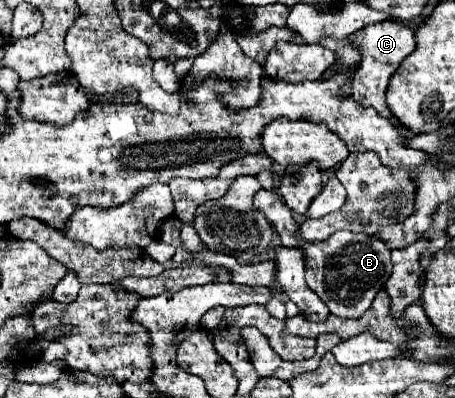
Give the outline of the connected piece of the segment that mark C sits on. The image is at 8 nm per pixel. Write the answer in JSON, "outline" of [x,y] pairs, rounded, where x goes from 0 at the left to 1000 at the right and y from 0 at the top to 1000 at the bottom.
{"outline":[[[857,48],[857,53],[826,58],[826,63],[809,63],[791,78],[782,78],[778,93],[769,93],[769,98],[778,108],[787,108],[796,123],[796,158],[774,193],[774,244],[796,269],[822,269],[840,294],[857,299],[862,284],[848,264],[848,219],[853,219],[857,188],[866,188],[875,163],[910,128],[914,88],[879,48]]]}

